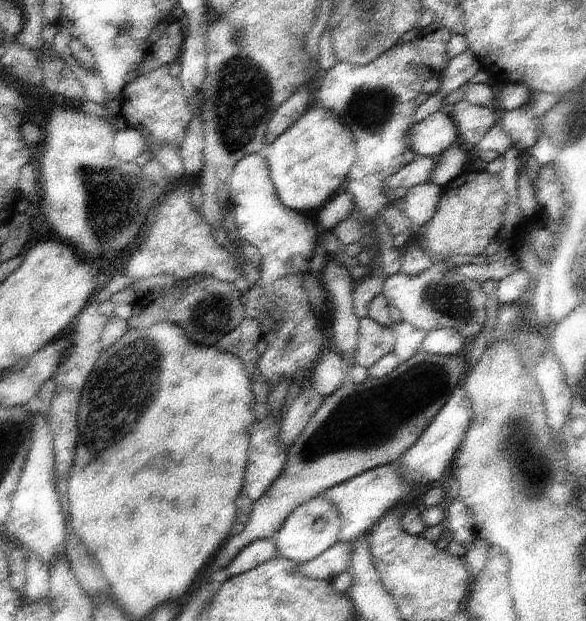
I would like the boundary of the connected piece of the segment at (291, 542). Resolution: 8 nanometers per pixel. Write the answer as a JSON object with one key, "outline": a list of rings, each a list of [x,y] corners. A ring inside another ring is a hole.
{"outline":[[[315,497],[299,507],[295,507],[283,521],[277,537],[275,537],[275,549],[279,557],[293,561],[295,565],[307,563],[321,555],[323,551],[331,549],[339,541],[339,513],[335,503],[327,501],[325,497]]]}

